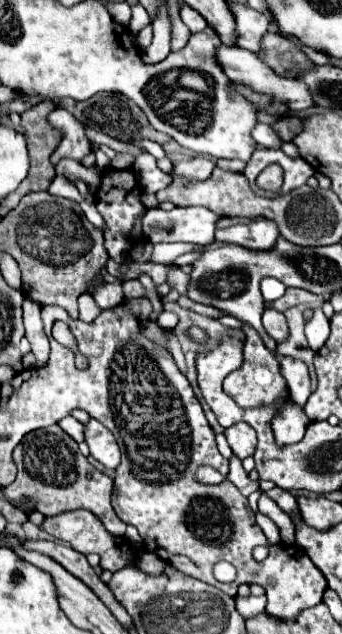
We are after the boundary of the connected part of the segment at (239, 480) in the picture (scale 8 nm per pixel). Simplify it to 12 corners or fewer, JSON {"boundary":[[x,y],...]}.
{"boundary":[[238,456],[230,458],[228,478],[242,492],[250,496],[258,482],[248,478]]}

